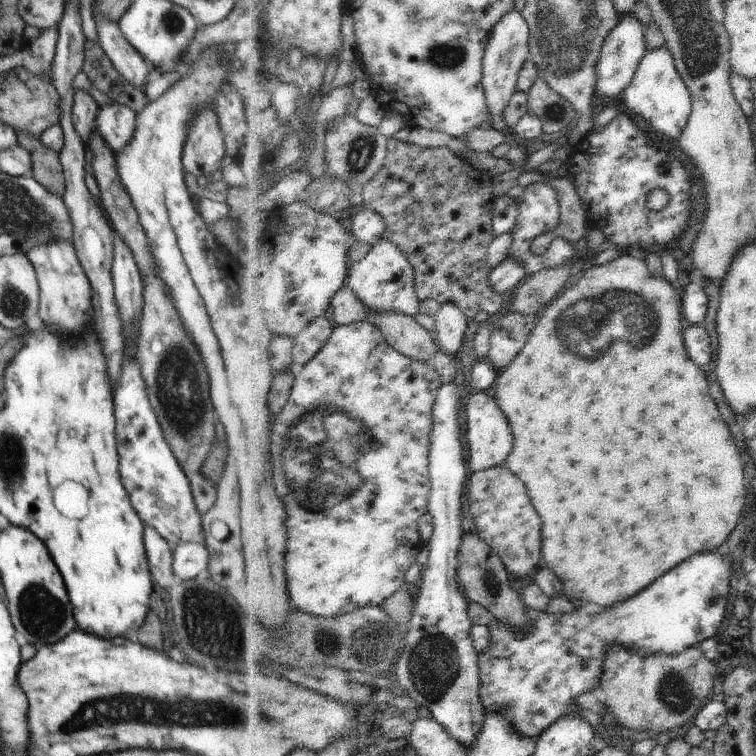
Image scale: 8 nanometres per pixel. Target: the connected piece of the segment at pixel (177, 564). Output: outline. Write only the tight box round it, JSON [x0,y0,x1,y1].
[172,542,209,581]

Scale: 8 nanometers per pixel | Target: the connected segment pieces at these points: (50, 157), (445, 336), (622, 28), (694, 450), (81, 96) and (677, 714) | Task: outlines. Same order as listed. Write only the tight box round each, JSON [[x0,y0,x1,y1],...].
[[17,132,65,197],[436,303,475,354],[599,13,649,102],[495,254,746,609],[72,90,100,145],[600,645,716,732]]

